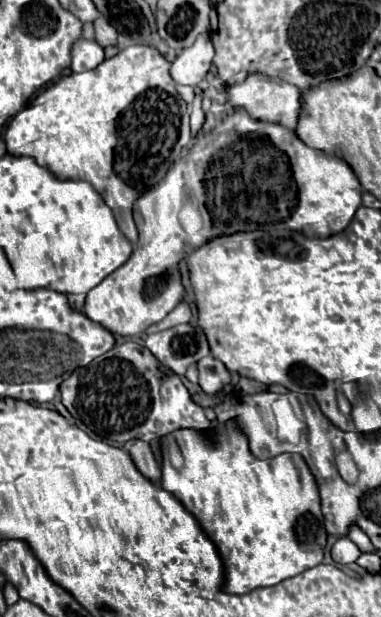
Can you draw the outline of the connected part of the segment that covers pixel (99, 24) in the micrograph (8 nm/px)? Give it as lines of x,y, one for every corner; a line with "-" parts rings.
98,17
94,21
94,31
96,31
96,41
102,47
108,47
108,45
116,45
118,43
118,31
108,23
108,19

